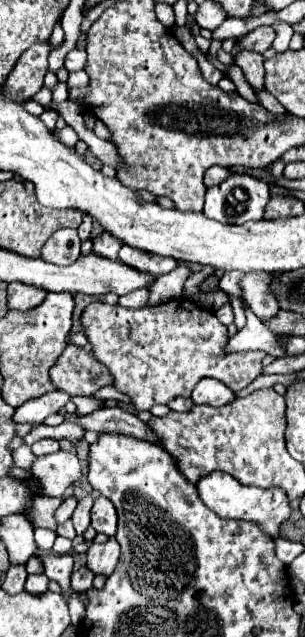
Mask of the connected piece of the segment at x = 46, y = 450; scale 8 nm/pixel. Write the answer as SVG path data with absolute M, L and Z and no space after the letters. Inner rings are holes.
M44 438L44 440L38 440L36 444L32 444L32 452L36 456L46 456L46 454L52 454L58 450L60 450L60 444L58 444L58 440L52 440L52 438Z

